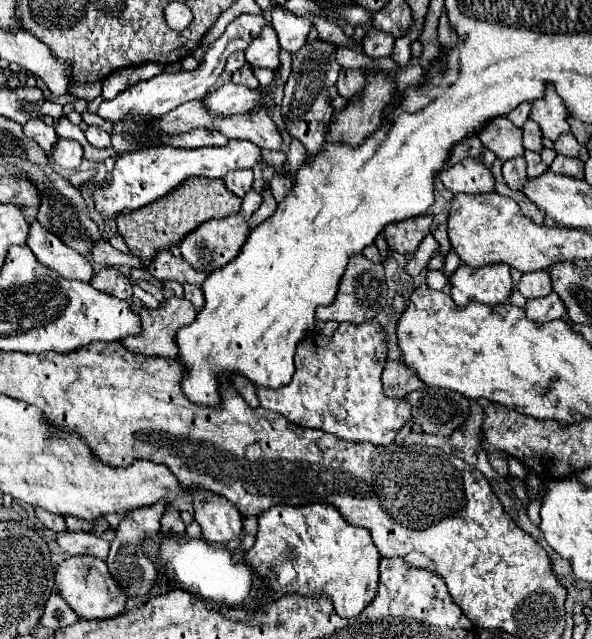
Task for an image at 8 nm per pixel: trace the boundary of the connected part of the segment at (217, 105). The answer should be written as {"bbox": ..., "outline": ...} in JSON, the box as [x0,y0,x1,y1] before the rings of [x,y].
{"bbox":[202,82,260,116],"outline":[[[228,82],[228,84],[220,86],[218,90],[208,92],[202,98],[202,106],[212,116],[216,116],[216,114],[218,116],[234,116],[234,114],[250,112],[258,100],[260,100],[258,90],[250,90],[250,88]]]}

